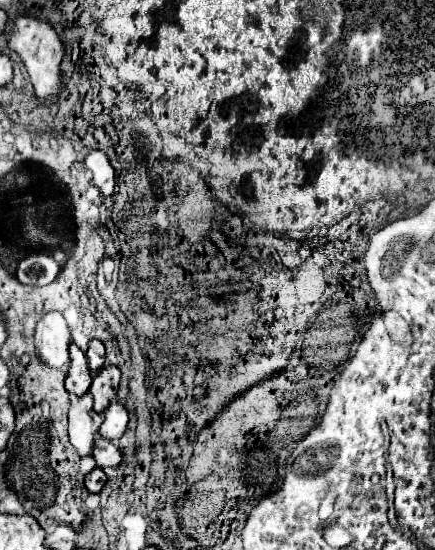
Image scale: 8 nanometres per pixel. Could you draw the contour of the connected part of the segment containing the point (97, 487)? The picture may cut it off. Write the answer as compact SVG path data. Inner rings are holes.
M95 468L95 470L91 470L85 476L85 488L89 492L101 492L103 486L105 486L105 482L107 482L107 476L105 476L105 472L101 468Z

